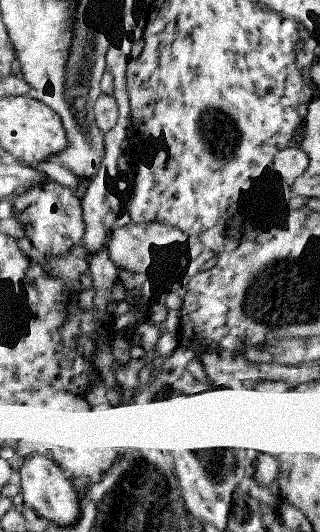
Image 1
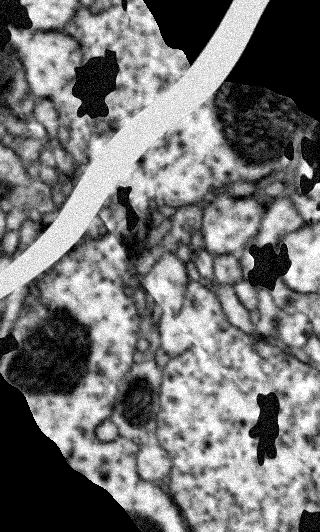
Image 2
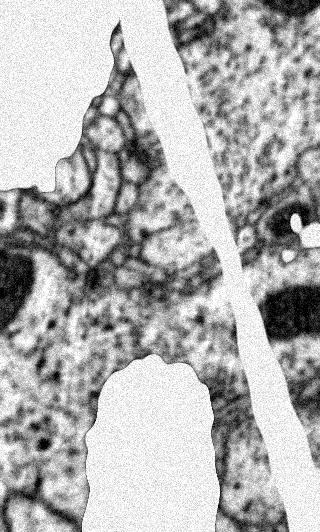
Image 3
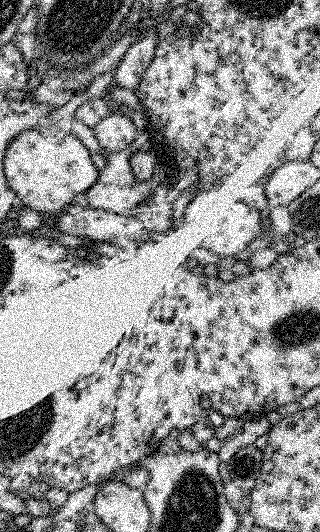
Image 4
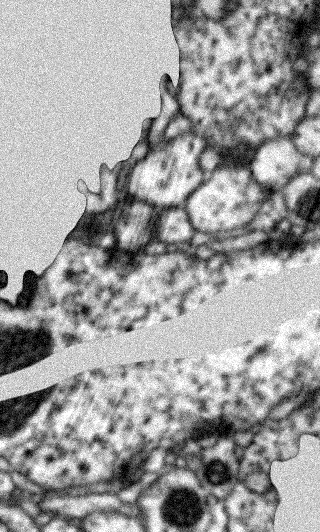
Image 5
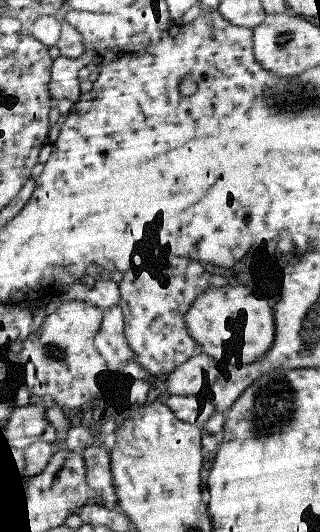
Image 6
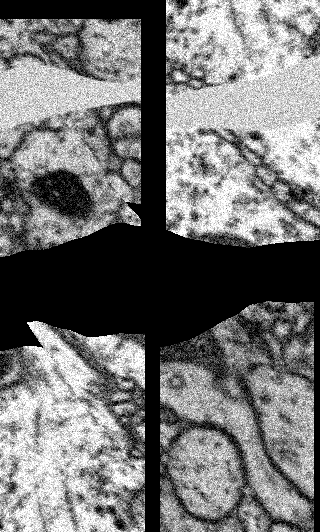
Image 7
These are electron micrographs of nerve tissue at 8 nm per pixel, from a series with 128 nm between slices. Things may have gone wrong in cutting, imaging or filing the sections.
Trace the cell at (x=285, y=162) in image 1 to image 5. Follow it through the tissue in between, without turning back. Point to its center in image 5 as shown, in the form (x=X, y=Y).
(x=311, y=138)

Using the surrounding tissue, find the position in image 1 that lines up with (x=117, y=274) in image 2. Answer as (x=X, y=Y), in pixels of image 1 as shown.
(x=175, y=315)

